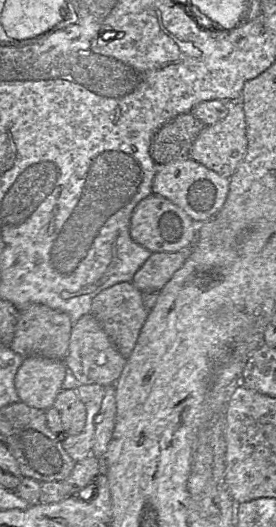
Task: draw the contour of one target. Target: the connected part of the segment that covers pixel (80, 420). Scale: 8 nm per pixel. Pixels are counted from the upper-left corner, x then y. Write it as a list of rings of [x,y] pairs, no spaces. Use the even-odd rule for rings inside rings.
[[[62,389],[56,396],[53,407],[60,414],[66,435],[75,436],[82,432],[86,424],[87,412],[75,389]]]

